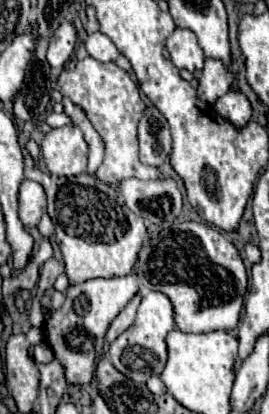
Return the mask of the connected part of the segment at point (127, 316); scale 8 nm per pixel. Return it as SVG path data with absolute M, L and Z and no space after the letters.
M136 293L136 297L118 313L118 317L110 323L110 327L108 327L108 331L106 331L106 341L108 343L112 343L120 333L124 333L132 323L134 323L134 319L136 319L136 307L140 305L140 299L142 299L142 295L140 293Z

